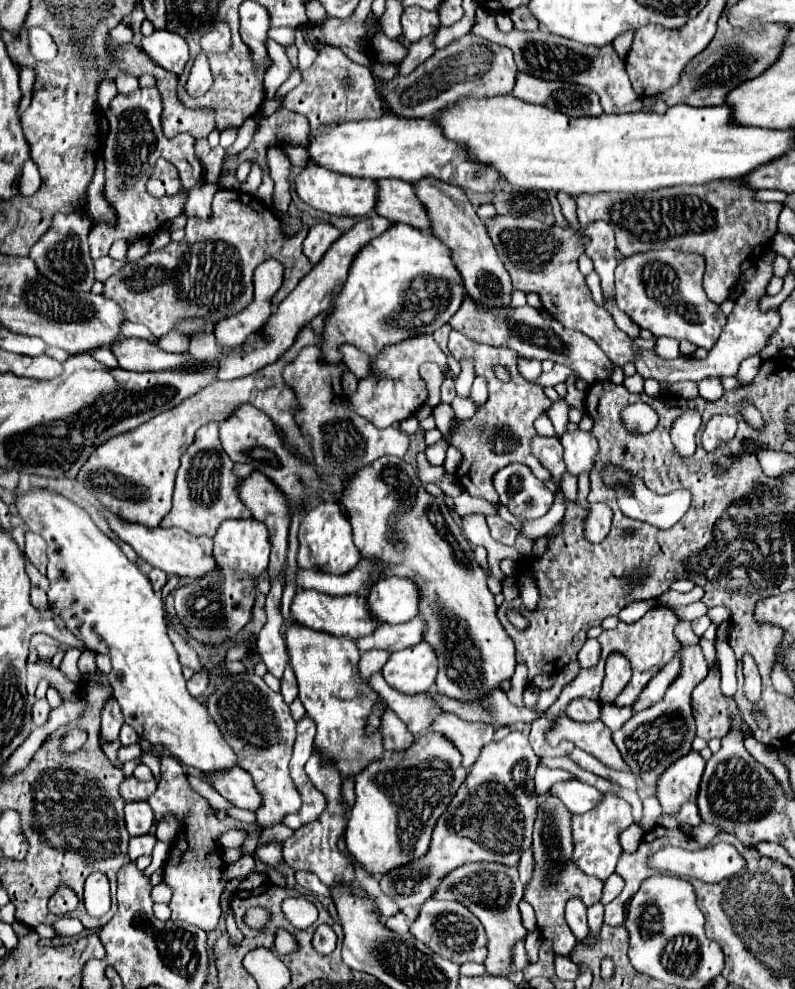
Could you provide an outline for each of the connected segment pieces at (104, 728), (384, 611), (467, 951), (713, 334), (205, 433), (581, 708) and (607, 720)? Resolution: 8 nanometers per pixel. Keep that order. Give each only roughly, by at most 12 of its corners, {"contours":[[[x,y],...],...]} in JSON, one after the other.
{"contours":[[[115,699],[101,715],[101,743],[119,739],[123,715]],[[381,579],[367,595],[379,623],[417,615],[411,579]],[[429,899],[409,927],[437,955],[483,963],[487,935],[459,901]],[[699,253],[625,257],[617,305],[655,337],[709,351],[725,327]],[[203,425],[181,457],[163,527],[213,537],[251,519],[241,479]],[[575,699],[567,717],[581,723],[599,719],[599,703]],[[603,705],[601,721],[617,731],[633,715],[631,707]]]}

